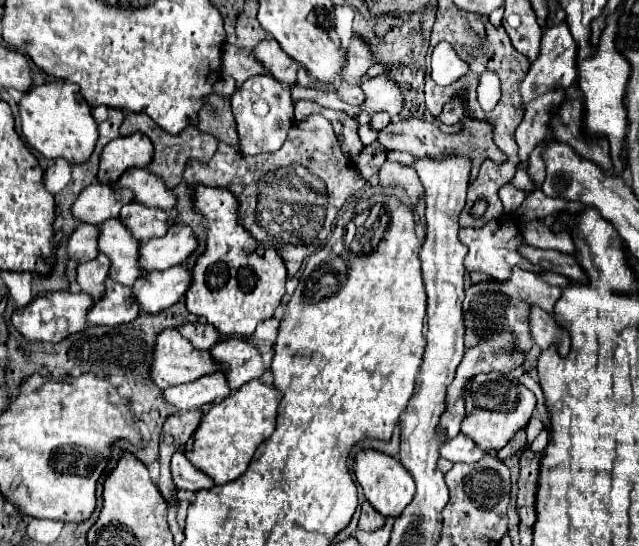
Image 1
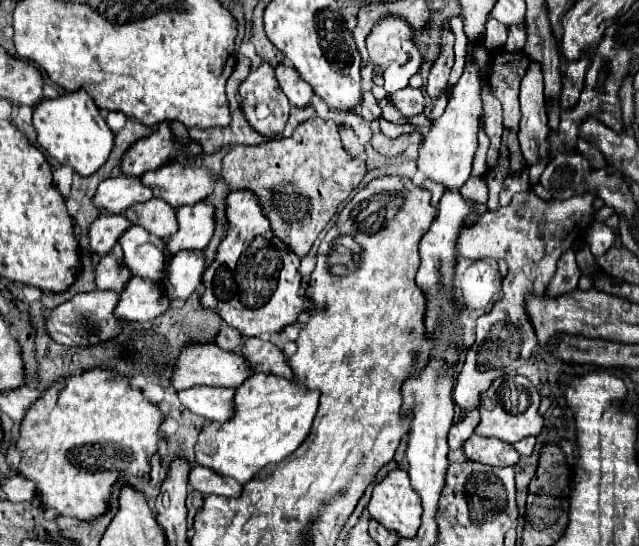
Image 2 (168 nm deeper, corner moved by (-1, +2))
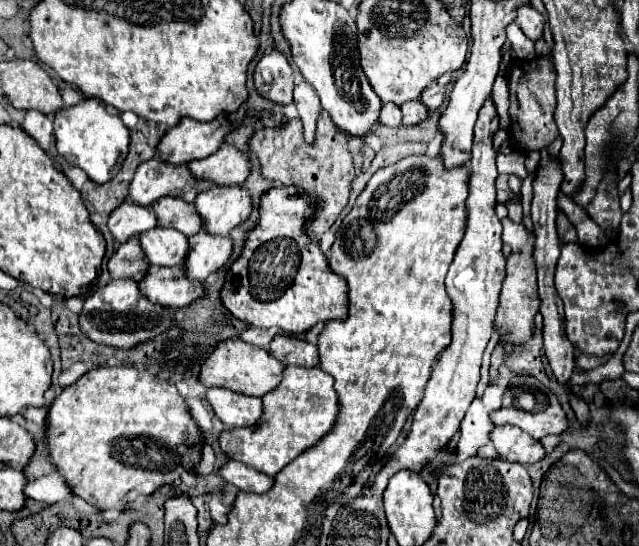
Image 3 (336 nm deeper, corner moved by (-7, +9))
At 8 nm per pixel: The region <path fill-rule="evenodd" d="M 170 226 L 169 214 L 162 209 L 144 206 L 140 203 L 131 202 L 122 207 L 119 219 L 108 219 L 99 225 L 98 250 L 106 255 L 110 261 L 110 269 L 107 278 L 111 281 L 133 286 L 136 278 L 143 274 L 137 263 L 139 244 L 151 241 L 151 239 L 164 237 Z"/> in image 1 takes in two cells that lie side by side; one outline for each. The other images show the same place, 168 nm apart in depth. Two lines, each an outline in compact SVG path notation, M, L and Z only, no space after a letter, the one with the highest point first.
M135 202L122 207L119 221L139 244L164 237L170 226L169 214L166 211Z
M119 219L100 223L98 250L110 261L107 278L111 281L131 287L135 279L143 274L137 263L139 241L132 237Z

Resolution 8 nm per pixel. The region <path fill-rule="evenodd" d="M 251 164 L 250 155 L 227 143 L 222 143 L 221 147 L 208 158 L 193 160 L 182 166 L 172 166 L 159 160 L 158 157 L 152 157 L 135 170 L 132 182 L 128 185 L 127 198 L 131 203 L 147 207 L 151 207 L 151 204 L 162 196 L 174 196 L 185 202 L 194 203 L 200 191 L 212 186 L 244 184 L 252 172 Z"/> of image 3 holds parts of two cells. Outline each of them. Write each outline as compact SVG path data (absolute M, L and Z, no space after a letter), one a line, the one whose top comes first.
M222 143L208 158L193 160L186 166L196 180L212 186L233 186L245 183L252 172L251 164L250 155L239 151L233 145Z
M152 157L140 164L128 185L128 200L139 206L151 207L162 196L174 196L194 203L200 191L211 188L210 183L196 180L186 165L172 166Z

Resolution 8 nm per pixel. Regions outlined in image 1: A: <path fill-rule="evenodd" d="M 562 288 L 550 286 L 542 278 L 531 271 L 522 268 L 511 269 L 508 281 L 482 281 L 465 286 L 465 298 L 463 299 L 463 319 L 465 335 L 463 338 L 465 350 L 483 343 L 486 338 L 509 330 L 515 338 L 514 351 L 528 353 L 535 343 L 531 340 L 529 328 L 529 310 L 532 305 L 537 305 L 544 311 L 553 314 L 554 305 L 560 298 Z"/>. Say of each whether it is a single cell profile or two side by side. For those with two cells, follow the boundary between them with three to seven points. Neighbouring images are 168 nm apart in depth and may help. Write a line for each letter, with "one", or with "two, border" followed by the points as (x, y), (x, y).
A: one

